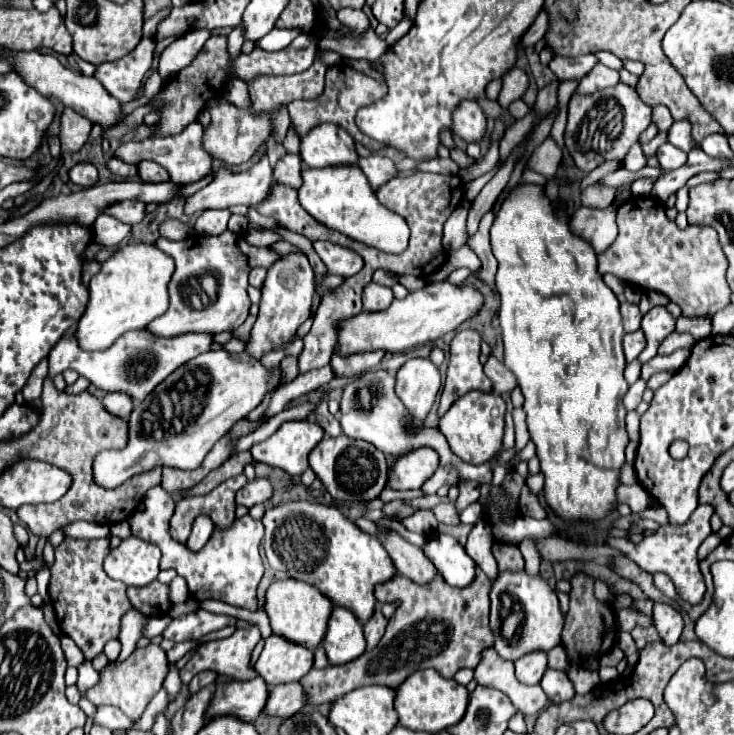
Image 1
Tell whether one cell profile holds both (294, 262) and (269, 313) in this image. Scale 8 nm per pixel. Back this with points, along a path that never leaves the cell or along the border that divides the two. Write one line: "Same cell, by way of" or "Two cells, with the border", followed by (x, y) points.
Same cell, by way of (273, 274)

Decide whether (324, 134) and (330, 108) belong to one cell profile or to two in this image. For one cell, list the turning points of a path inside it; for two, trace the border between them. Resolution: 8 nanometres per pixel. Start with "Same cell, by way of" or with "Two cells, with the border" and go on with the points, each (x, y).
Two cells, with the border (301, 139), (304, 139), (304, 136), (307, 136), (312, 128), (320, 124), (332, 123), (344, 128), (354, 139), (355, 143)

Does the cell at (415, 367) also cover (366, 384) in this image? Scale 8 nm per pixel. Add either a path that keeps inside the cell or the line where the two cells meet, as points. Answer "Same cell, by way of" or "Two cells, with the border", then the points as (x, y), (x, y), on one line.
Two cells, with the border (395, 374), (396, 394), (404, 403), (404, 406), (408, 408), (410, 414), (412, 414), (411, 422), (415, 424), (424, 423)

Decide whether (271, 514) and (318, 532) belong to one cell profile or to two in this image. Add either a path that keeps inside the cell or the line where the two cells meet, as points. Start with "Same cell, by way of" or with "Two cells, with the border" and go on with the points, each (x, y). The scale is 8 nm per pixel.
Same cell, by way of (297, 517)

